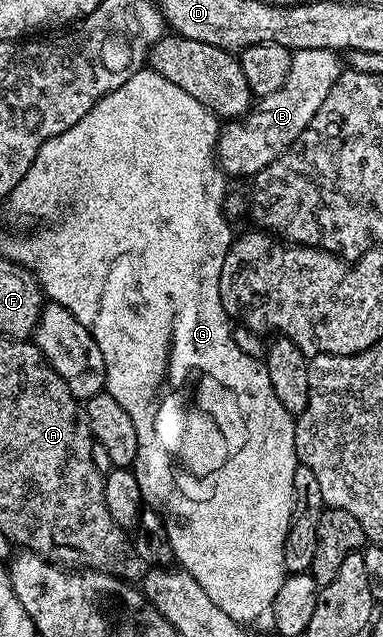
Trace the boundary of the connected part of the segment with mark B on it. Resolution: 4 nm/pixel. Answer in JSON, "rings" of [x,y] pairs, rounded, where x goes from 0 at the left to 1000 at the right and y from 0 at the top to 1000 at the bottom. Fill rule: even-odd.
{"rings":[[[783,77],[760,85],[757,113],[742,133],[721,146],[681,151],[640,181],[593,192],[572,204],[564,248],[593,276],[674,275],[778,220],[896,115],[896,94],[890,99],[883,93],[890,93],[885,82],[856,77]]]}

